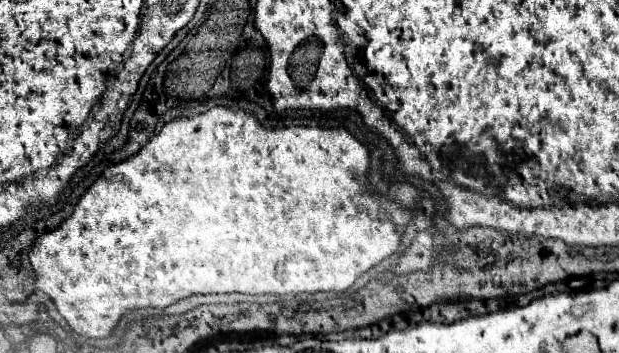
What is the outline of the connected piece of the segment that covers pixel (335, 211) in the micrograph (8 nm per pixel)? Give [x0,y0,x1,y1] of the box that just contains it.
[31,107,411,337]

